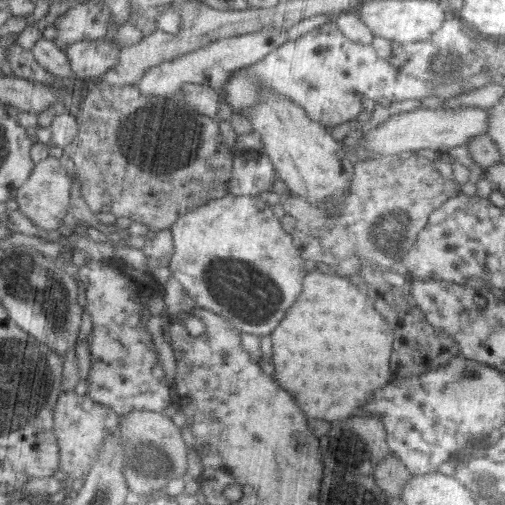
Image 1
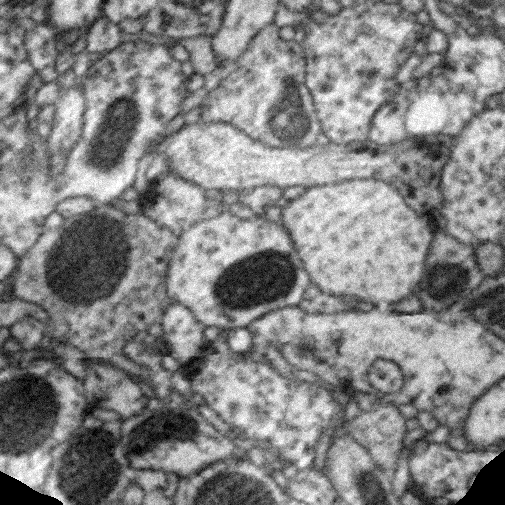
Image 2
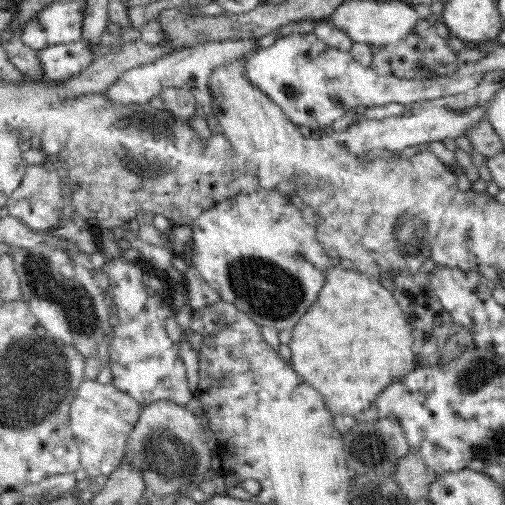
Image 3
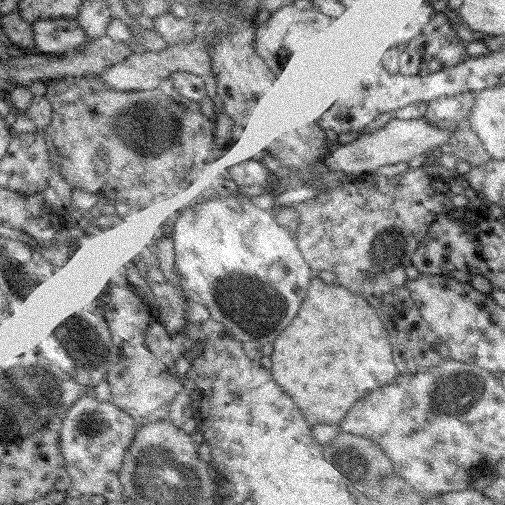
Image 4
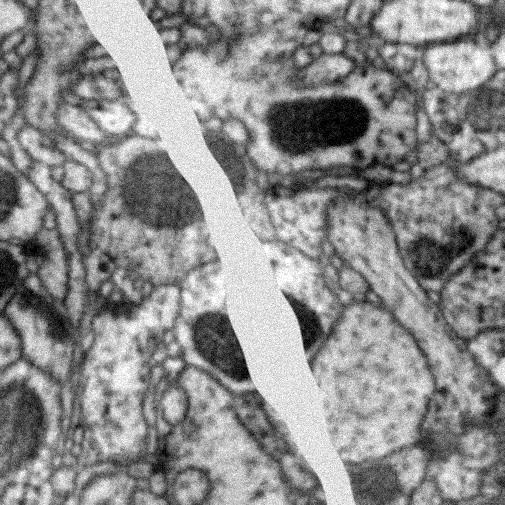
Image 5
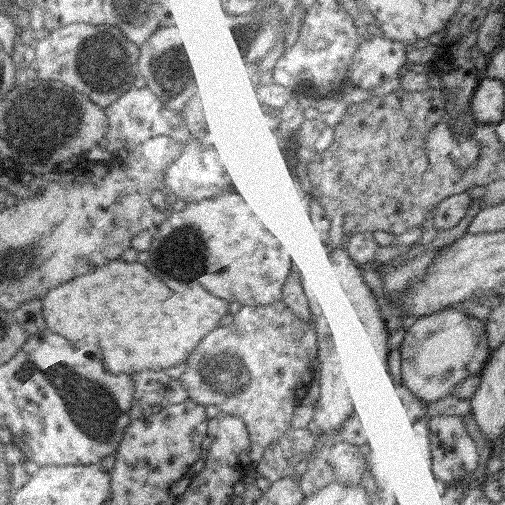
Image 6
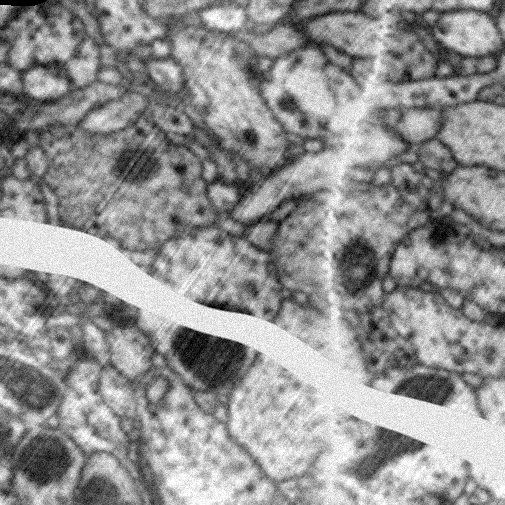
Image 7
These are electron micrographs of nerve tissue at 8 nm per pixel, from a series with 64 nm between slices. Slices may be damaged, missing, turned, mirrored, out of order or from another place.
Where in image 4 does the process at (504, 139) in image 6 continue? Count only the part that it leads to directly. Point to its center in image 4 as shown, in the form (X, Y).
(95, 14)

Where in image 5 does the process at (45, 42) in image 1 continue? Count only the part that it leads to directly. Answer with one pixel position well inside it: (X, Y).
(74, 121)

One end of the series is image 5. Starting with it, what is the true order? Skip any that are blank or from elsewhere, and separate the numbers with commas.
5, 2, 1, 3, 4, 7, 6

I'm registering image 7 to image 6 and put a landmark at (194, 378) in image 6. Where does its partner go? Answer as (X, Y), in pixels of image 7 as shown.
(364, 306)

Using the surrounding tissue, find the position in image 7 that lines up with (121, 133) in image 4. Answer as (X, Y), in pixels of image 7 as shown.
(109, 172)

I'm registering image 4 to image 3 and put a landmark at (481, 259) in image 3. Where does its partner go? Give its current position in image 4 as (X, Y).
(460, 269)

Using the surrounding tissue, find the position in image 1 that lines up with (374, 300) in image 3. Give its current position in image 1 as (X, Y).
(352, 305)

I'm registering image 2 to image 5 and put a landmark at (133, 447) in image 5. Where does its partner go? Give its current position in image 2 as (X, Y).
(320, 407)

